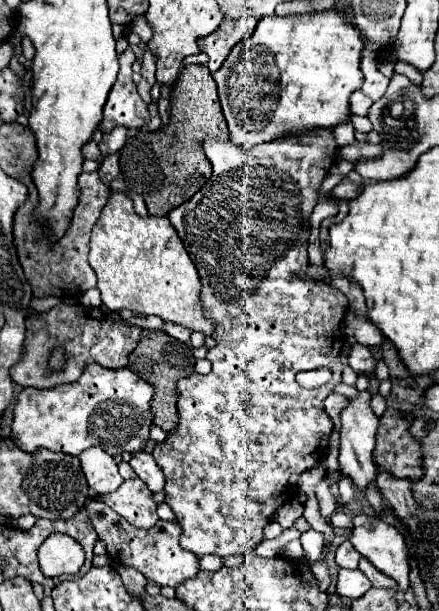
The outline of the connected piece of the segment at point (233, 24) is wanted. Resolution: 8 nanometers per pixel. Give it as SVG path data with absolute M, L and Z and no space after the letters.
M243 16L239 20L225 18L223 24L213 34L201 38L201 50L209 56L209 62L207 62L209 72L217 72L221 68L231 48L243 38L249 38L251 32L255 32L257 22L259 22L257 16Z

